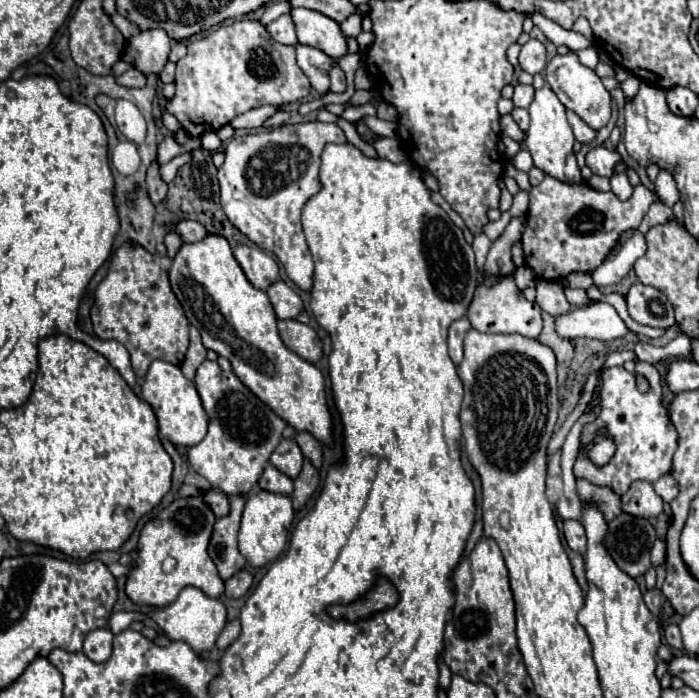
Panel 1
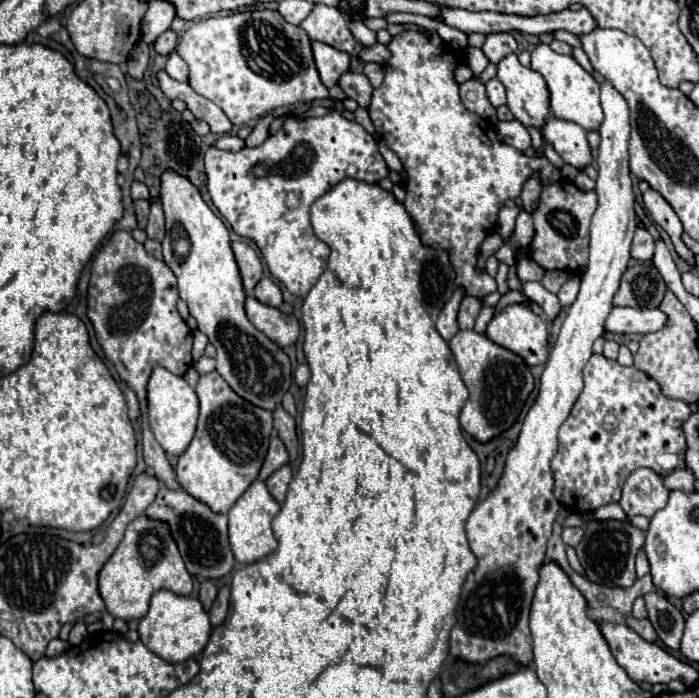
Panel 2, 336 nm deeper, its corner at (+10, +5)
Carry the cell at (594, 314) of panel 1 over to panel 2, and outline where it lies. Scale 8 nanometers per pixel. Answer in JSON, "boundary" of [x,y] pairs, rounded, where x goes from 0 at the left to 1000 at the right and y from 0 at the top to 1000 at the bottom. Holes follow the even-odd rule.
{"boundary":[[[878,438],[864,473],[876,479],[927,479],[938,476],[950,467],[953,450],[941,441],[933,444],[910,444],[910,441],[887,441]]]}

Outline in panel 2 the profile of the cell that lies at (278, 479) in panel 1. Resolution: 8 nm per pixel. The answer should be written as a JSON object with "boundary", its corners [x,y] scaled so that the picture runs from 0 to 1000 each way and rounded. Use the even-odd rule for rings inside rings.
{"boundary":[[[403,668],[401,673],[395,673],[383,688],[381,688],[381,696],[383,696],[383,705],[395,713],[395,719],[406,722],[406,713],[409,713],[409,702],[412,702],[412,693],[418,688],[418,673],[415,668]]]}

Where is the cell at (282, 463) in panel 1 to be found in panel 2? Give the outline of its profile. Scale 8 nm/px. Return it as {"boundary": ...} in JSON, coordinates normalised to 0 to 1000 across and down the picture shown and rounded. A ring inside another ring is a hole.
{"boundary":[[[389,628],[386,642],[383,642],[383,653],[378,659],[378,668],[375,668],[369,685],[381,688],[389,676],[395,676],[406,665],[412,665],[412,648],[409,648],[409,642],[406,642],[406,636],[403,636],[401,628]]]}

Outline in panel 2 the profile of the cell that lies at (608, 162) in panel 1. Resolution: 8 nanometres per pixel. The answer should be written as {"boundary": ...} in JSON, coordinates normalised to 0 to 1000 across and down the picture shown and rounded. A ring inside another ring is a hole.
{"boundary":[[[784,169],[775,195],[781,203],[793,209],[793,215],[804,223],[804,229],[827,244],[847,235],[844,209],[838,201],[838,186],[821,175]]]}

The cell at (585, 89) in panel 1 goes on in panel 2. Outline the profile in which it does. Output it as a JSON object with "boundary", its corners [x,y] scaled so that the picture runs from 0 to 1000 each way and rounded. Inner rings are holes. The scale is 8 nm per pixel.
{"boundary":[[[773,63],[761,74],[761,100],[773,103],[784,120],[787,155],[793,166],[798,166],[801,172],[824,175],[835,186],[858,183],[858,175],[864,172],[864,163],[858,155],[858,123],[818,80],[804,80],[793,74],[784,63]]]}

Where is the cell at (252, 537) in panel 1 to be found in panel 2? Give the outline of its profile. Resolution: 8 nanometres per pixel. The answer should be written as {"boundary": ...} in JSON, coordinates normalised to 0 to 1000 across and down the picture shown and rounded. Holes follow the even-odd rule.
{"boundary":[[[363,688],[355,702],[340,713],[340,719],[326,734],[326,759],[329,759],[329,782],[335,791],[335,799],[343,808],[361,808],[389,788],[395,788],[398,777],[392,771],[392,762],[386,756],[389,742],[398,736],[401,722],[383,708],[383,699],[375,688]]]}

